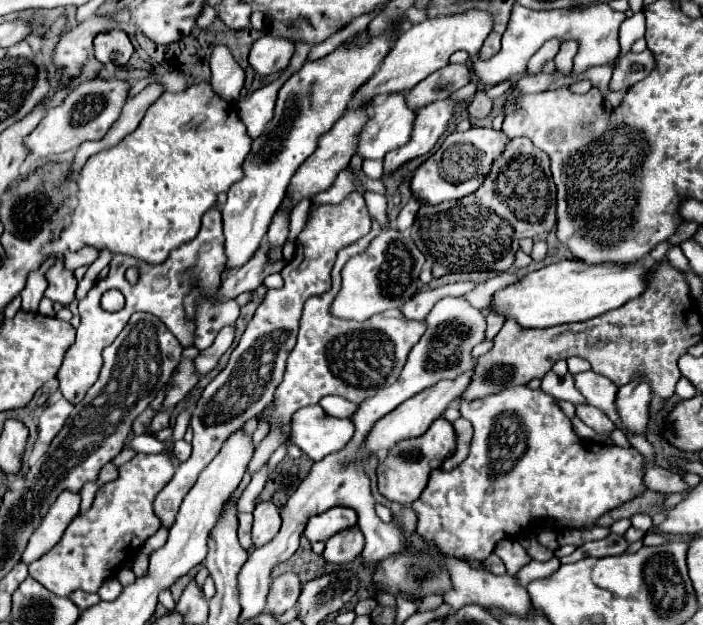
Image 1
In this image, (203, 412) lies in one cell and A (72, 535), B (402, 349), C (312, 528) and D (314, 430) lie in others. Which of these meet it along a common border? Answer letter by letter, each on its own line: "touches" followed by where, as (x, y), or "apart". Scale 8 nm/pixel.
A: touches (157, 494)
B: touches (313, 296)
C: apart
D: apart

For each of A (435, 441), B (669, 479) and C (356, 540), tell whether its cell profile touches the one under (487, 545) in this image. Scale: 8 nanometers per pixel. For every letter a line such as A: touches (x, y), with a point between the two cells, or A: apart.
A: touches (426, 485)
B: touches (643, 478)
C: apart

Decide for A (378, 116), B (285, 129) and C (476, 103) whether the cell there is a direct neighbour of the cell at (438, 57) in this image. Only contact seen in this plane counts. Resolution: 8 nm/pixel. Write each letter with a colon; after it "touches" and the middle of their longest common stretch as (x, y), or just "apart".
A: touches (390, 93)
B: touches (380, 65)
C: apart

